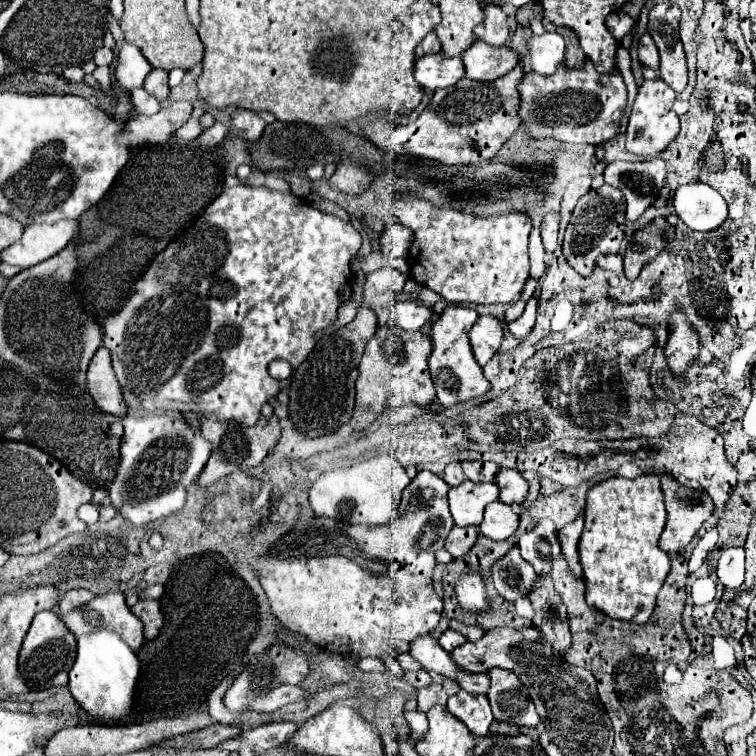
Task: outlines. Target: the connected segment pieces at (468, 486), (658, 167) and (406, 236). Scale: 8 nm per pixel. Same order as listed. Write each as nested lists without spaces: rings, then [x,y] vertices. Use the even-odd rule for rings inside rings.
[[[464,481],[462,485],[450,487],[448,491],[450,513],[454,517],[454,523],[460,527],[466,527],[466,525],[478,527],[482,521],[484,507],[496,499],[498,499],[496,483]]]
[[[650,159],[640,163],[614,161],[606,167],[604,179],[608,185],[620,189],[626,199],[626,219],[636,221],[648,209],[658,191],[664,187],[666,163],[664,159]]]
[[[392,223],[386,225],[380,241],[382,241],[382,253],[388,259],[398,259],[408,253],[408,247],[412,243],[412,231],[400,223]]]

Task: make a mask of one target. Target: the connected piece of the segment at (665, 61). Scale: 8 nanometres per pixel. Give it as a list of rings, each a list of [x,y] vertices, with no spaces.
[[[658,3],[648,15],[648,33],[660,51],[660,79],[664,79],[676,93],[682,93],[686,77],[686,57],[678,35],[680,7],[676,3]]]

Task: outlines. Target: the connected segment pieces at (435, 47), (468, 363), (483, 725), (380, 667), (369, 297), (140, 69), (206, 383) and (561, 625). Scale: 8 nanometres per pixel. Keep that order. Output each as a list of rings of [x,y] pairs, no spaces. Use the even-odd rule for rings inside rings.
[[[428,33],[428,37],[424,37],[424,41],[416,47],[416,57],[420,57],[420,55],[424,55],[424,53],[436,53],[436,51],[440,51],[440,41],[438,41],[438,37],[436,37],[436,33]]]
[[[448,305],[430,327],[432,353],[428,357],[428,367],[430,367],[434,387],[436,387],[438,403],[442,407],[450,407],[458,401],[480,397],[490,389],[490,383],[482,375],[482,367],[476,363],[470,341],[468,341],[468,331],[476,323],[476,319],[478,319],[478,313],[472,307]]]
[[[458,691],[448,699],[448,711],[454,713],[474,737],[486,737],[494,721],[488,699],[472,699],[464,691]]]
[[[376,657],[360,659],[358,667],[360,667],[362,671],[368,671],[368,673],[384,673],[384,669],[386,669],[384,663],[382,663],[382,659],[376,659]]]
[[[384,267],[374,273],[368,273],[364,283],[364,303],[372,309],[392,305],[396,293],[404,287],[406,281],[408,275],[394,267]]]
[[[128,41],[122,43],[118,65],[116,65],[116,79],[122,89],[130,91],[136,87],[142,87],[146,75],[152,71],[152,65],[146,61],[146,57],[140,53],[140,49]]]
[[[240,185],[238,189],[224,191],[214,203],[208,205],[208,209],[198,217],[198,221],[188,231],[184,231],[160,255],[154,257],[144,275],[136,281],[134,293],[126,299],[124,307],[118,313],[104,319],[102,343],[112,355],[112,365],[122,385],[126,405],[130,409],[146,409],[146,411],[158,411],[158,409],[196,411],[202,415],[214,415],[220,421],[240,421],[244,425],[254,425],[260,419],[262,405],[268,399],[276,397],[278,391],[284,387],[284,381],[276,381],[268,375],[268,363],[274,359],[284,359],[290,363],[294,371],[304,363],[304,359],[308,357],[308,353],[316,343],[316,333],[332,325],[336,319],[336,311],[340,307],[338,291],[350,277],[350,257],[358,253],[360,245],[362,237],[352,227],[352,223],[346,223],[334,215],[326,215],[308,205],[304,199],[300,197],[294,199],[290,193],[250,185]]]
[[[550,575],[544,579],[536,579],[536,585],[532,587],[532,593],[528,593],[528,599],[536,609],[534,625],[542,631],[544,641],[556,653],[562,653],[570,645],[568,615],[560,595],[556,595],[554,591]]]

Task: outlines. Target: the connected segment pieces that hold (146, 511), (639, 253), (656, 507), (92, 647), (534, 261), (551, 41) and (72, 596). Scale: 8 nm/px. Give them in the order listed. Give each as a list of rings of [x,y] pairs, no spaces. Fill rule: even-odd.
[[[142,413],[142,415],[126,415],[124,419],[116,419],[106,415],[108,421],[120,421],[124,425],[124,437],[120,443],[120,467],[114,483],[110,485],[110,501],[128,521],[134,525],[144,525],[176,513],[182,509],[186,501],[186,487],[198,479],[200,471],[208,463],[208,455],[212,455],[210,441],[204,441],[202,431],[194,429],[186,419],[172,413]]]
[[[656,217],[642,229],[636,229],[626,245],[624,255],[624,273],[628,281],[634,281],[640,275],[642,267],[652,261],[672,239],[674,227],[664,217]]]
[[[640,475],[636,479],[626,477],[610,477],[592,485],[586,493],[586,509],[584,509],[584,531],[580,537],[578,553],[580,565],[584,569],[584,583],[586,583],[586,601],[600,611],[604,611],[612,619],[632,621],[632,623],[646,623],[654,611],[656,595],[664,585],[664,579],[670,573],[670,559],[658,547],[658,539],[664,531],[666,511],[664,499],[660,489],[658,475]]]
[[[98,629],[92,633],[84,633],[76,637],[78,649],[76,649],[76,661],[74,667],[70,669],[70,693],[78,701],[78,705],[106,721],[120,721],[130,715],[132,711],[132,695],[140,671],[140,663],[134,655],[134,651],[126,645],[126,641],[118,635],[112,633],[110,629]]]
[[[534,227],[530,233],[530,277],[532,279],[540,279],[544,275],[544,245],[542,245],[542,237],[540,237],[540,229]]]
[[[558,33],[530,35],[526,39],[532,69],[542,75],[552,75],[558,63],[564,59],[564,39]]]
[[[72,589],[72,591],[68,591],[66,595],[64,595],[64,599],[60,601],[60,611],[70,611],[70,609],[76,609],[76,607],[80,607],[80,605],[84,605],[84,603],[88,603],[90,599],[94,597],[94,593],[92,591],[88,591],[88,589]]]

